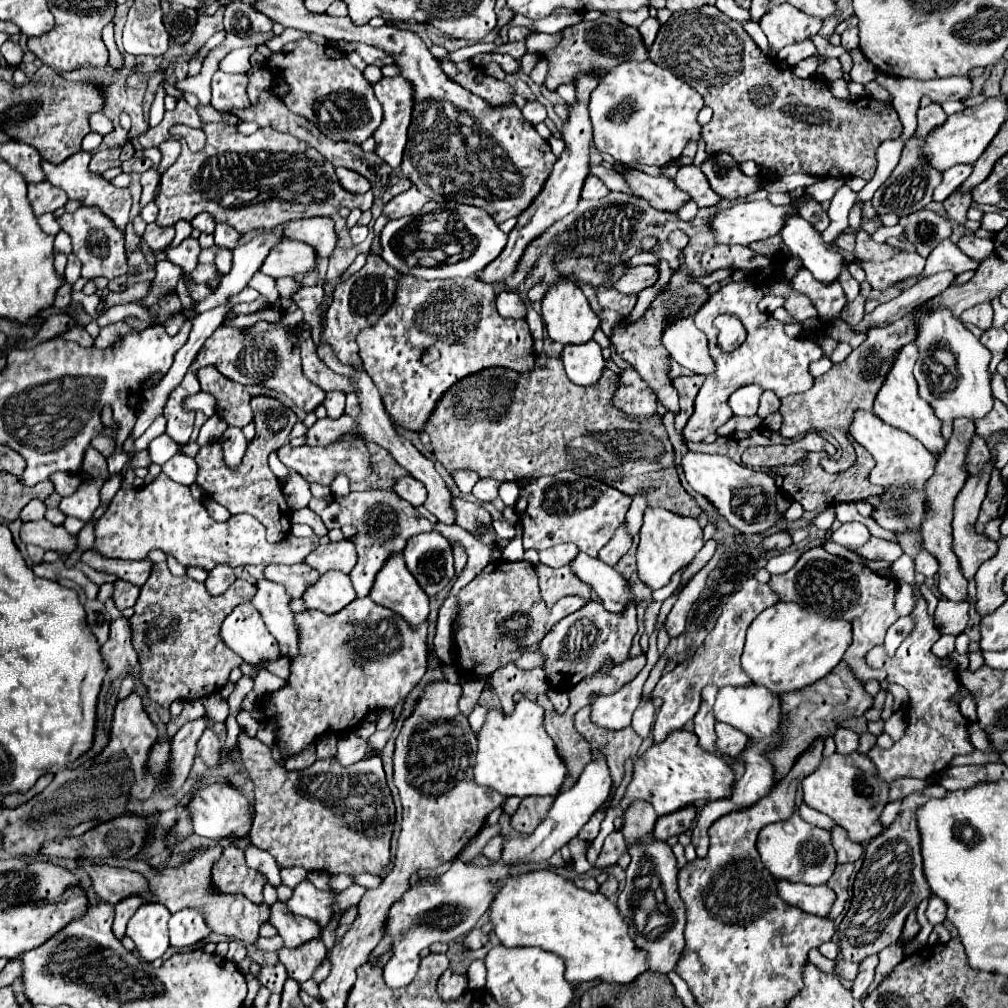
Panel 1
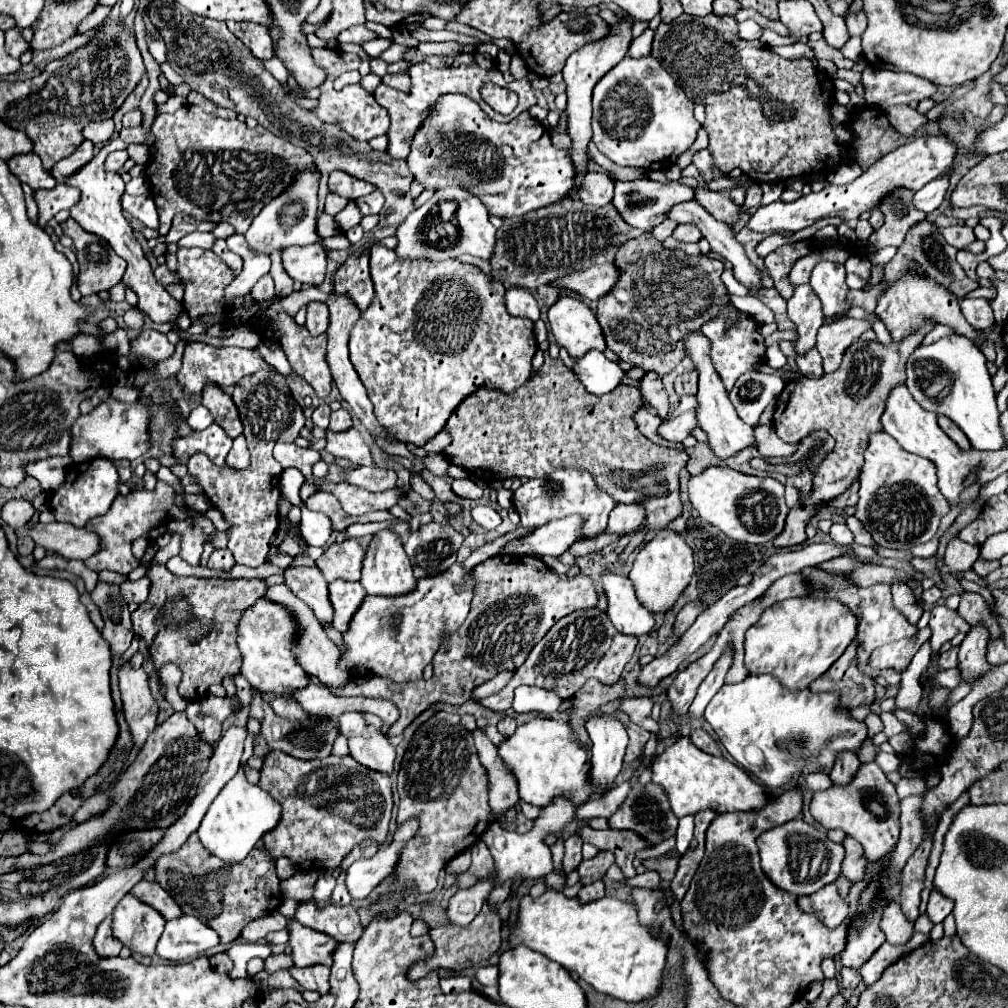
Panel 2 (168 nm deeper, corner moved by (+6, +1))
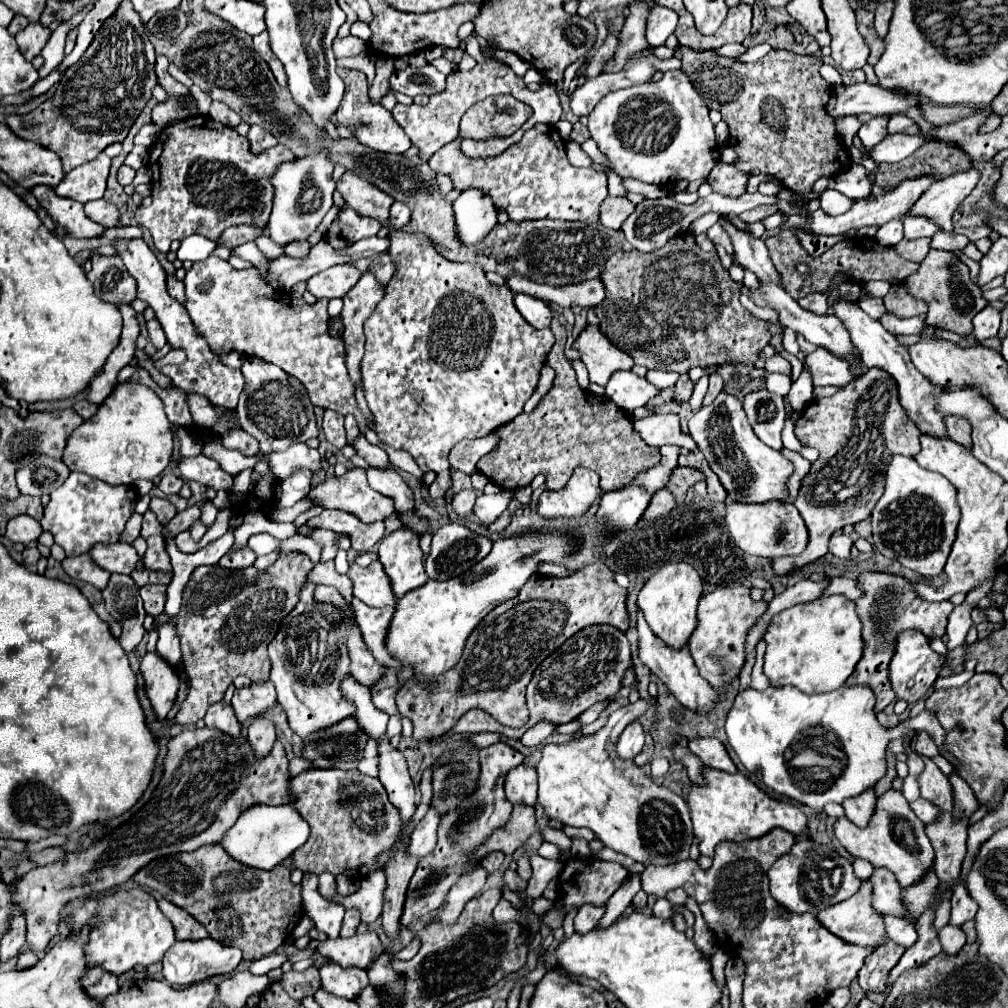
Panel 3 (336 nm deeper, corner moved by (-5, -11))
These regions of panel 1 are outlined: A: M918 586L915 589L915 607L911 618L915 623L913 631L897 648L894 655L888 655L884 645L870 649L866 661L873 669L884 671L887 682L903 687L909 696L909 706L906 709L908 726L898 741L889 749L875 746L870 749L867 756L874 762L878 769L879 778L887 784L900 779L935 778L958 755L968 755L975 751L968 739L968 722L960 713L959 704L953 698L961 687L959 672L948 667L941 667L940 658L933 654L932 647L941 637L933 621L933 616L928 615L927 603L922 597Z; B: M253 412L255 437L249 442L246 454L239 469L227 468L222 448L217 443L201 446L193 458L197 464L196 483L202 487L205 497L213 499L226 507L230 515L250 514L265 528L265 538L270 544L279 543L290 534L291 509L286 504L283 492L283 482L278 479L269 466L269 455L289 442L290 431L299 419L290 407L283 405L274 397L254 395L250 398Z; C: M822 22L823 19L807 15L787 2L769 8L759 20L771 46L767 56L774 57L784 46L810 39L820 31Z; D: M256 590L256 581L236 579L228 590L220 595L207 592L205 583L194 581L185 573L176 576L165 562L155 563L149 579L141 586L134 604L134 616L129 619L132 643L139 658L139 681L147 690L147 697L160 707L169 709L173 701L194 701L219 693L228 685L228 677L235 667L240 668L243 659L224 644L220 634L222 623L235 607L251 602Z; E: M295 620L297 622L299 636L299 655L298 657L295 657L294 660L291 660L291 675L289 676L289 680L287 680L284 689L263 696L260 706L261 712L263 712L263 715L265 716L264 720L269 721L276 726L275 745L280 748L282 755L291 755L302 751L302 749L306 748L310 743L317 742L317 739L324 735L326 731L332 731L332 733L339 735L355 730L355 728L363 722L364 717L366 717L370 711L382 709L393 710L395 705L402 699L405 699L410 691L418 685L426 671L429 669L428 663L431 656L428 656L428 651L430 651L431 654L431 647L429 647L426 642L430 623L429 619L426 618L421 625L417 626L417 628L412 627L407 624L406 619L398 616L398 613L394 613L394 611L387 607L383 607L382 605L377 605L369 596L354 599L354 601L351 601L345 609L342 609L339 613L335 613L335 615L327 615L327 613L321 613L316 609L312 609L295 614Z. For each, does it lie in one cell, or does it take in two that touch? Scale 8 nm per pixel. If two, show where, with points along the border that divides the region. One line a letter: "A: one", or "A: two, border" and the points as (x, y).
A: one
B: one
C: one
D: one
E: one

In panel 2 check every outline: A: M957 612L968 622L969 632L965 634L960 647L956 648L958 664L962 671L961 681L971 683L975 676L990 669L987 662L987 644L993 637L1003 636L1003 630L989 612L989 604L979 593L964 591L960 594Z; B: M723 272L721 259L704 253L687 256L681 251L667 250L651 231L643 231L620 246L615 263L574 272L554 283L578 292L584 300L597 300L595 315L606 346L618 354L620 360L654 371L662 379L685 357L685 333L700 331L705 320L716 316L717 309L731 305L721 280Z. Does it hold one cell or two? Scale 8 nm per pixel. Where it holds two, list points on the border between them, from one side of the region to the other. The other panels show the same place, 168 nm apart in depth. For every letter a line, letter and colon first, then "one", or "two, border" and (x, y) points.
A: two, border (969, 625), (976, 622), (983, 623), (989, 631), (990, 638)
B: two, border (615, 262), (615, 265), (620, 270), (619, 278), (611, 290), (597, 300)

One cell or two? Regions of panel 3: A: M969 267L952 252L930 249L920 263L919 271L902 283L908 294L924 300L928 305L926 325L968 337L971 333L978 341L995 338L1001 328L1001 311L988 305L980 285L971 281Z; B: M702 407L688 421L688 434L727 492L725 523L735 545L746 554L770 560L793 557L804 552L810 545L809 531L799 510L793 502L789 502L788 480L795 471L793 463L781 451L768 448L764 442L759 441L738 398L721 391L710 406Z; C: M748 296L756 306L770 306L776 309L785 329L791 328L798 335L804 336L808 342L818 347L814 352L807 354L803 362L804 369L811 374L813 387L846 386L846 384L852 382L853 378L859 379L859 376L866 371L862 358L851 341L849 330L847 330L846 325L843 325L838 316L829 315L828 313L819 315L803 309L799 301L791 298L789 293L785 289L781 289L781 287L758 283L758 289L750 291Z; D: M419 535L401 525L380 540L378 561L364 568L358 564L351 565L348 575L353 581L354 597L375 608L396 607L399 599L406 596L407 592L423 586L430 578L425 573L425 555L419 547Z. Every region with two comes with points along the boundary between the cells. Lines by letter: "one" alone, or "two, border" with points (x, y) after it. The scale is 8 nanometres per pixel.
A: two, border (987, 305), (972, 318), (972, 332)
B: two, border (727, 502), (758, 503), (788, 502)
C: two, border (818, 347), (824, 347), (843, 359), (848, 364), (853, 377)
D: two, border (378, 560), (390, 580), (392, 592), (398, 599)

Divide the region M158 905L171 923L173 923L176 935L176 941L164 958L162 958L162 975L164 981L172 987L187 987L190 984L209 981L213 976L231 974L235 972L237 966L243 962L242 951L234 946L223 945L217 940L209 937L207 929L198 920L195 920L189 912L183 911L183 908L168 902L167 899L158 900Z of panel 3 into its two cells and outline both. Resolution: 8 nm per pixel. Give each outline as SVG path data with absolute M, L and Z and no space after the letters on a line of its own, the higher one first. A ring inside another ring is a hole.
M167 899L158 900L158 905L163 915L173 923L176 941L195 941L209 937L205 926L195 920L189 912L183 911L183 908L168 902Z
M211 937L195 941L175 941L162 958L161 974L165 978L164 981L172 987L187 987L190 984L209 981L213 976L231 974L243 960L240 948L223 945Z

